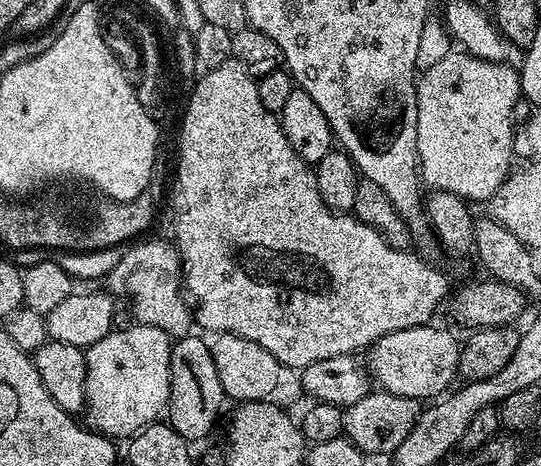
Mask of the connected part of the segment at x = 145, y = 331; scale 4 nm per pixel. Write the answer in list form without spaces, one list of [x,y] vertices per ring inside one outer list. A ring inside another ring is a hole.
[[[131,324],[125,330],[114,328],[102,340],[87,347],[86,388],[84,404],[86,407],[87,425],[97,434],[105,435],[113,440],[131,439],[132,435],[157,421],[167,411],[170,396],[170,352],[173,339],[169,338],[162,328],[154,328],[143,324]]]

